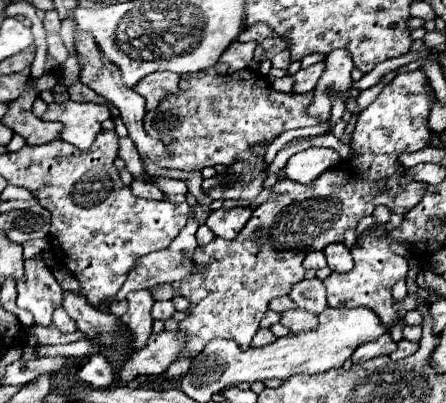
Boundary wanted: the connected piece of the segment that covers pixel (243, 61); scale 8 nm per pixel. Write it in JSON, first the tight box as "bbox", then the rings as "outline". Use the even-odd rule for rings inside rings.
{"bbox":[219,41,257,73],"outline":[[[249,41],[247,43],[231,43],[231,47],[227,47],[227,51],[223,51],[223,55],[219,57],[219,63],[227,65],[227,73],[235,73],[240,69],[245,69],[247,63],[253,59],[253,51],[255,51],[257,43]]]}

